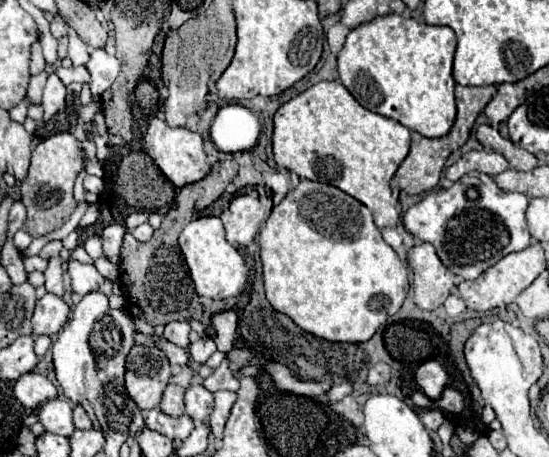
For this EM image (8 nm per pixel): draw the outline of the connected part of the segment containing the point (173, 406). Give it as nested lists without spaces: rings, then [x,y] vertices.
[[[168,384],[160,402],[160,410],[168,416],[182,416],[184,414],[184,388],[176,384]]]

